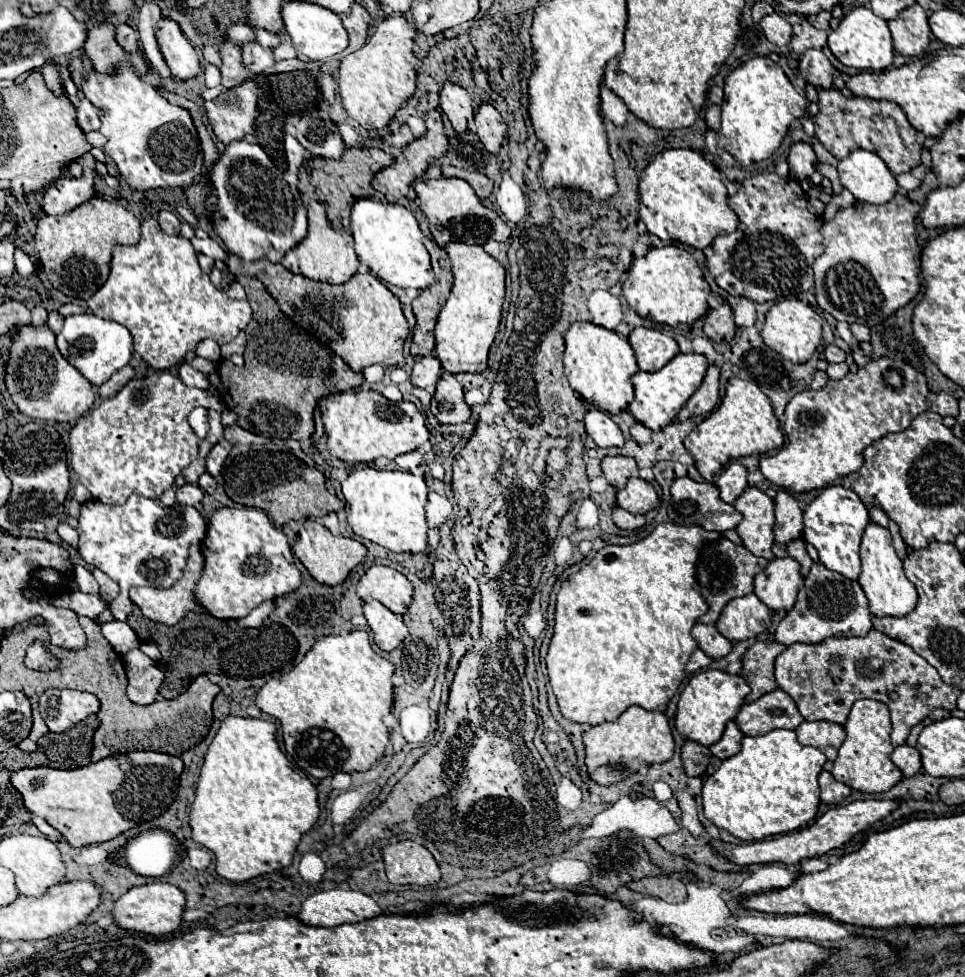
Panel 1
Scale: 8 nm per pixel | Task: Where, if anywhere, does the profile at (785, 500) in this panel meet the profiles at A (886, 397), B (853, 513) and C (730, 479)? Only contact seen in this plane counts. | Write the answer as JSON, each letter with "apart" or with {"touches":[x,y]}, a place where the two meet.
{"A":{"touches":[785,489]},"B":{"touches":[803,522]},"C":"apart"}

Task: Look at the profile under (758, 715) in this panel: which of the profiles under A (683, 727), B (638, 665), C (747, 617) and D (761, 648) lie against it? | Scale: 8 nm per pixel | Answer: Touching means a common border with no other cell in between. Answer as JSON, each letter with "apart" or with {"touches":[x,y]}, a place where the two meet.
{"A":{"touches":[738,711]},"B":"apart","C":"apart","D":{"touches":[761,696]}}

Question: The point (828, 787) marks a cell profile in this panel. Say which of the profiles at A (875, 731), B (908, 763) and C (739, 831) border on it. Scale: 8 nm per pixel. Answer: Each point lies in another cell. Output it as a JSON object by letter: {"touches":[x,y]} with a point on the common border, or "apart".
{"A":{"touches":[840,781]},"B":"apart","C":{"touches":[819,786]}}

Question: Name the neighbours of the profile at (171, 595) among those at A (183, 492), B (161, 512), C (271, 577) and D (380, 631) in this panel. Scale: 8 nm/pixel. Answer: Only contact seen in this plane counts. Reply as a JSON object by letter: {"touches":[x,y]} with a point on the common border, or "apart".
{"A":"apart","B":{"touches":[176,581]},"C":{"touches":[199,580]},"D":"apart"}

